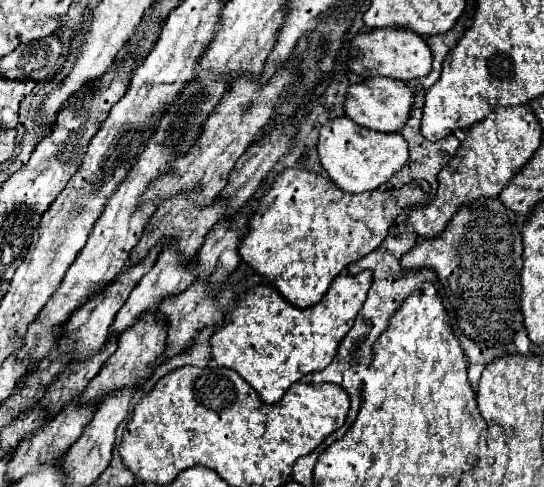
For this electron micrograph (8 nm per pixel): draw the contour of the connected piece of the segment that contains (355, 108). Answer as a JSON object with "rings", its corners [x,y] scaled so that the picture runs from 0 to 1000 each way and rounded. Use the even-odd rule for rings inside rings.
{"rings":[[[697,156],[697,160],[678,160],[664,172],[653,172],[638,185],[634,238],[642,238],[649,251],[678,267],[733,271],[741,255],[748,255],[759,214],[763,214],[763,189],[744,168],[730,168],[722,160]]]}

